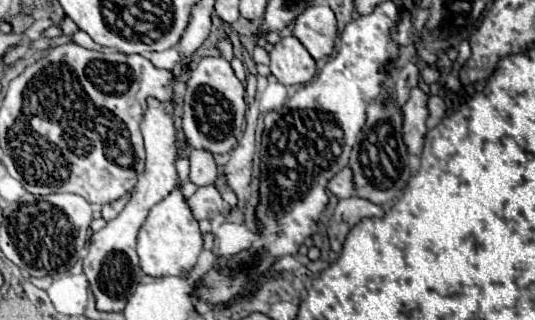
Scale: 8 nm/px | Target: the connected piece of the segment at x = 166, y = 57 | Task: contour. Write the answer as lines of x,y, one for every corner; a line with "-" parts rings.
176,47
168,49
168,51
160,51
160,53
152,53
150,55
150,61
156,65
156,67
162,67
162,69
176,69
178,61
180,61
180,53

